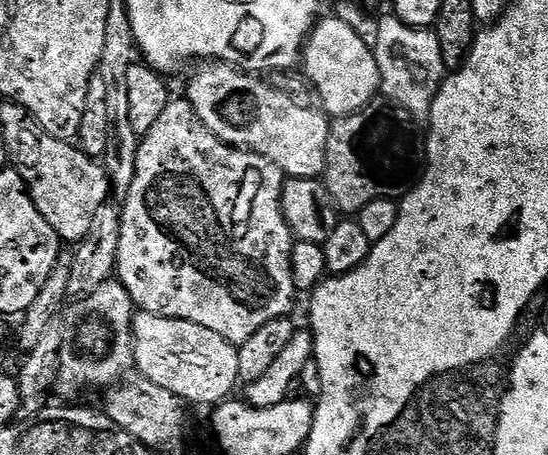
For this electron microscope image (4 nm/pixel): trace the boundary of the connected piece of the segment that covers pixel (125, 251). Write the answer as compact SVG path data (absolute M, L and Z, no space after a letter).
M171 100L170 105L164 107L164 115L160 115L158 122L152 126L152 131L148 131L148 135L138 142L135 175L132 178L132 185L120 205L116 280L126 288L135 306L143 313L155 313L161 317L198 323L200 327L208 327L208 331L216 331L216 335L235 343L249 339L256 332L256 327L264 327L264 323L272 323L272 319L287 316L291 312L289 309L294 305L294 297L296 298L290 267L290 256L296 238L291 233L282 214L283 184L282 170L275 167L271 161L255 153L249 153L247 149L234 149L231 145L226 145L220 139L216 139L216 135L212 135L212 131L208 131L208 127L204 127L204 123L198 118L189 101Z

